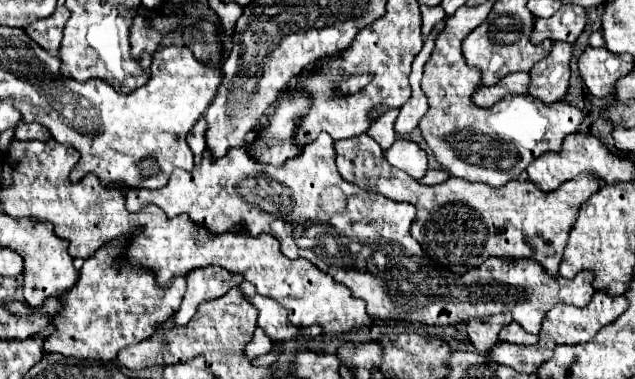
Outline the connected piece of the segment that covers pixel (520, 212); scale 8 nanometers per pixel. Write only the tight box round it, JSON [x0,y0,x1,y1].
[334,132,600,276]

